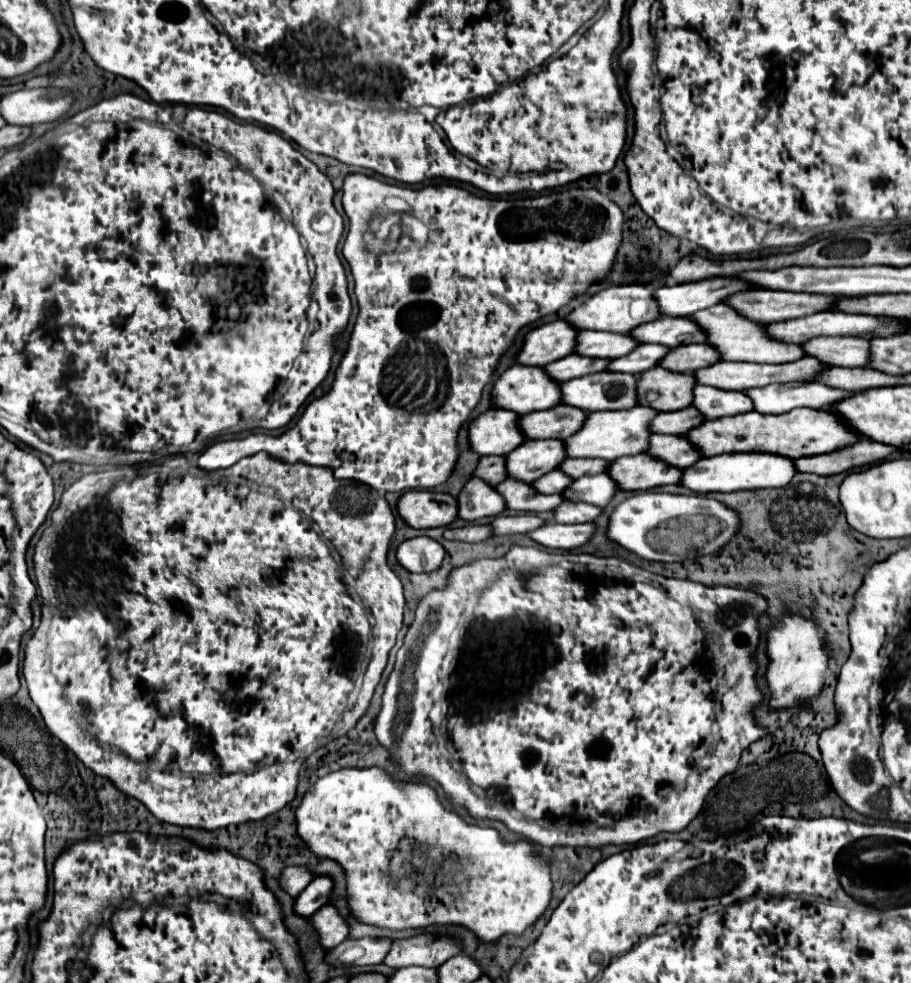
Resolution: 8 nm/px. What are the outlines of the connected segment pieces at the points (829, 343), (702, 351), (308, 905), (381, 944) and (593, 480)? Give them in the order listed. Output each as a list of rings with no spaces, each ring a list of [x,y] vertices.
[[[814,337],[800,347],[804,355],[816,357],[822,365],[830,367],[864,367],[868,363],[868,341],[864,337]]]
[[[706,343],[674,347],[658,361],[660,367],[672,373],[694,373],[696,369],[714,363],[716,363],[716,349],[708,349]]]
[[[316,877],[310,881],[310,885],[296,897],[294,901],[294,913],[300,917],[310,917],[326,905],[326,899],[332,891],[332,879],[330,877]]]
[[[364,937],[364,939],[346,939],[348,947],[350,945],[358,945],[364,949],[364,955],[360,959],[354,961],[354,965],[378,965],[382,963],[382,959],[386,957],[392,941],[390,939],[372,939],[372,937]]]
[[[600,473],[600,475],[592,475],[592,477],[574,479],[562,491],[562,497],[566,501],[574,501],[574,503],[582,501],[582,503],[590,503],[596,507],[604,507],[616,491],[618,491],[616,483],[606,473]]]

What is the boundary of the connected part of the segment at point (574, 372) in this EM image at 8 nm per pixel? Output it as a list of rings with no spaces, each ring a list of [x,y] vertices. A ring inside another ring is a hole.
[[[576,353],[560,359],[560,361],[552,361],[544,367],[544,373],[552,379],[552,381],[570,381],[572,377],[584,377],[590,373],[598,373],[604,371],[608,365],[608,359],[590,359],[590,357],[580,357]]]

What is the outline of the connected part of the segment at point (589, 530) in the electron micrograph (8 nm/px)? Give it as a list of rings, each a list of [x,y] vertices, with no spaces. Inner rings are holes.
[[[546,523],[530,533],[526,533],[534,543],[540,543],[546,549],[576,549],[584,545],[584,541],[594,533],[592,523],[582,525],[562,525],[562,523]]]

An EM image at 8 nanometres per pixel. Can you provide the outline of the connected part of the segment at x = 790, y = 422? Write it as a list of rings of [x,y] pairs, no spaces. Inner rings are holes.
[[[792,409],[782,415],[762,415],[756,411],[720,417],[716,421],[704,421],[704,425],[694,427],[684,435],[702,457],[714,457],[724,453],[776,453],[782,457],[798,459],[808,455],[820,455],[836,451],[844,445],[852,445],[858,439],[832,411],[816,409]]]

